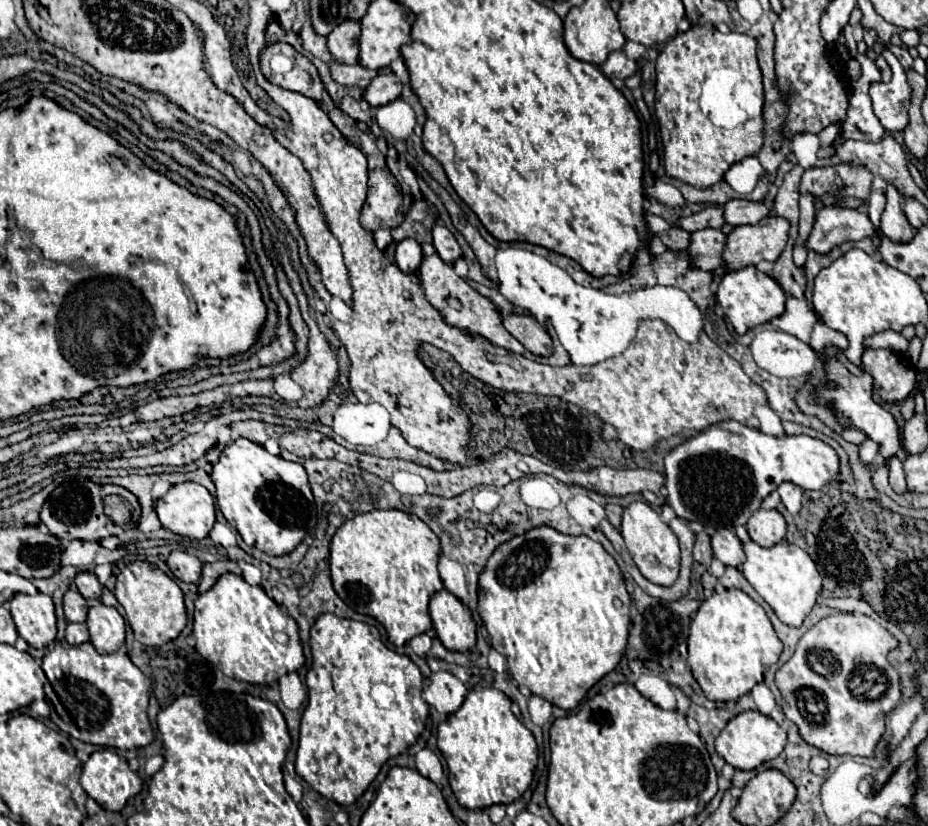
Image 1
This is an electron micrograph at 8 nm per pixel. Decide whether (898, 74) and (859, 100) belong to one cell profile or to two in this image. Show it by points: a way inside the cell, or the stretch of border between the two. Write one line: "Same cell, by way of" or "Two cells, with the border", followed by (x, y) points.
Two cells, with the border (880, 80), (870, 85), (869, 94), (874, 113), (888, 133)

